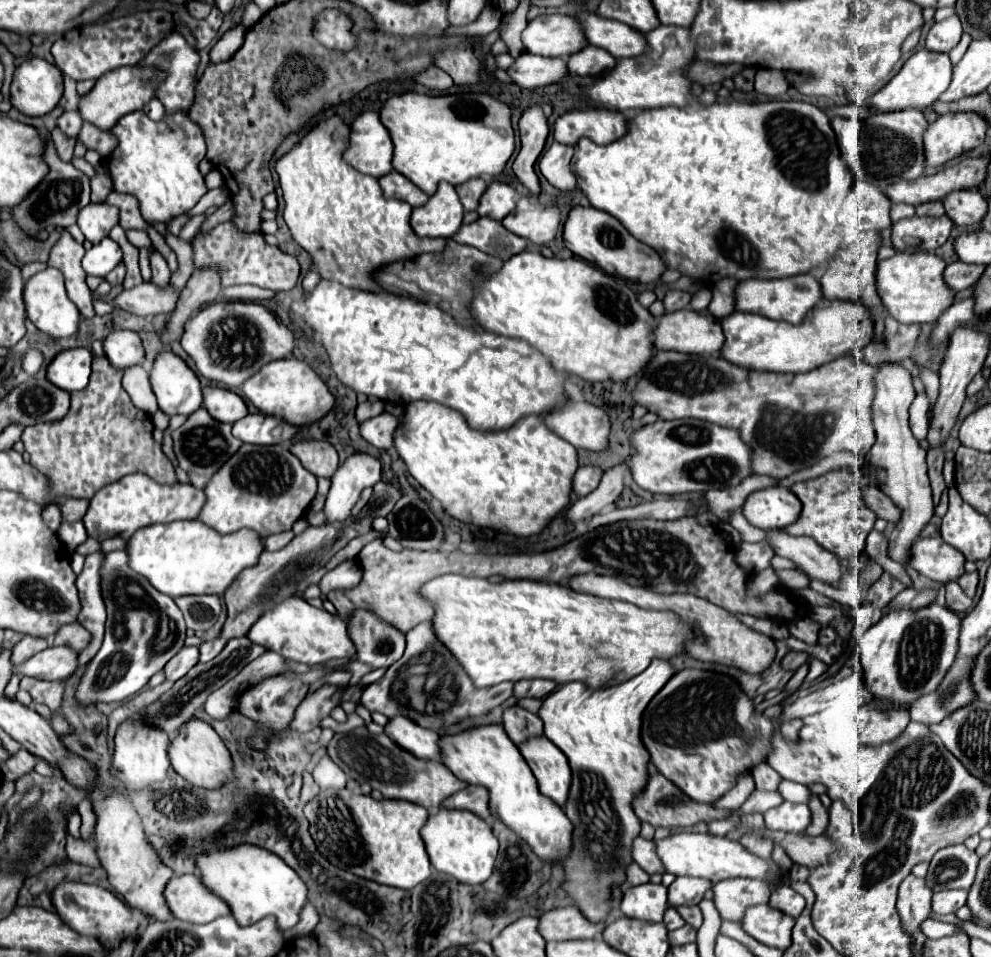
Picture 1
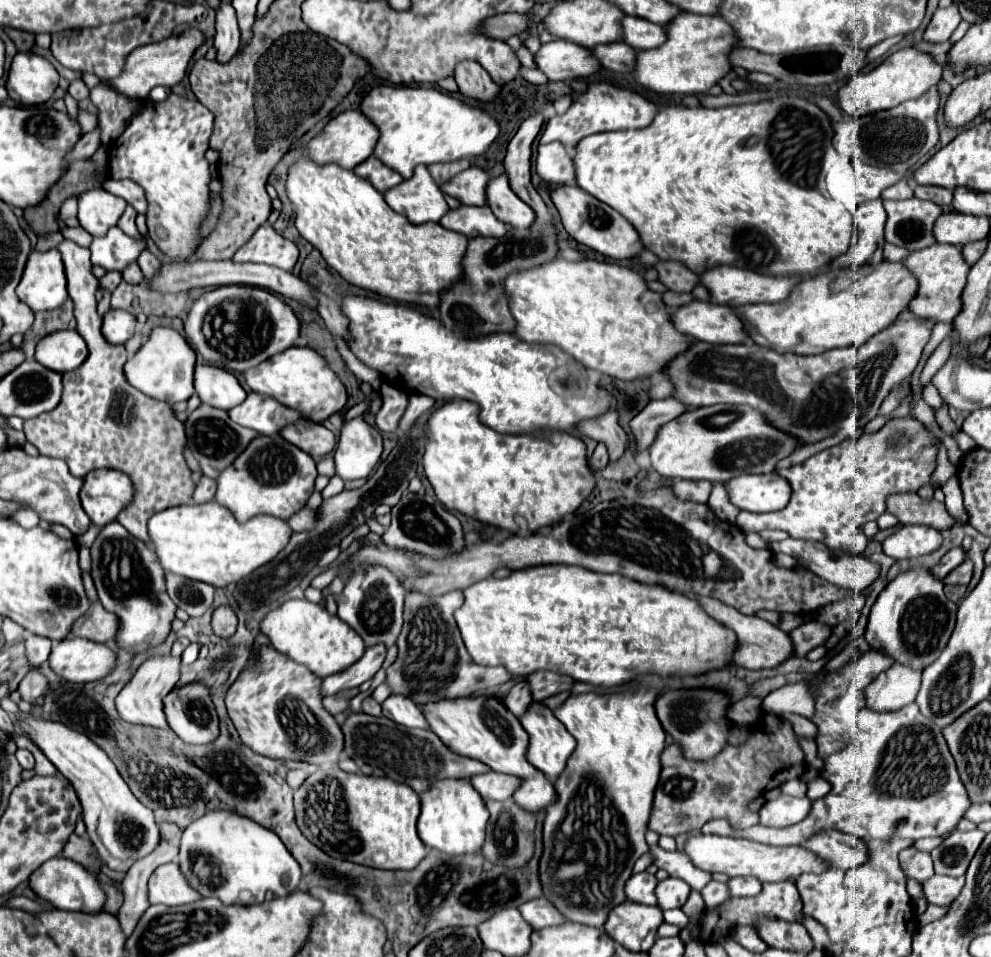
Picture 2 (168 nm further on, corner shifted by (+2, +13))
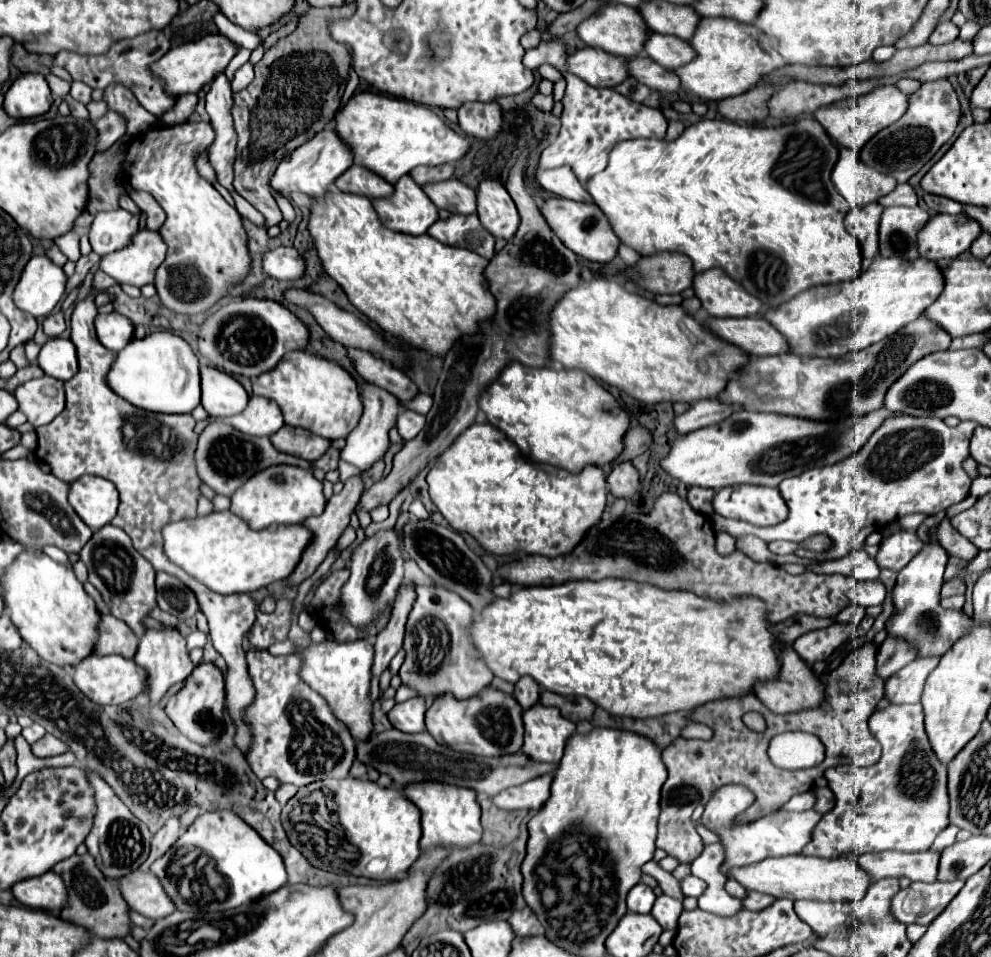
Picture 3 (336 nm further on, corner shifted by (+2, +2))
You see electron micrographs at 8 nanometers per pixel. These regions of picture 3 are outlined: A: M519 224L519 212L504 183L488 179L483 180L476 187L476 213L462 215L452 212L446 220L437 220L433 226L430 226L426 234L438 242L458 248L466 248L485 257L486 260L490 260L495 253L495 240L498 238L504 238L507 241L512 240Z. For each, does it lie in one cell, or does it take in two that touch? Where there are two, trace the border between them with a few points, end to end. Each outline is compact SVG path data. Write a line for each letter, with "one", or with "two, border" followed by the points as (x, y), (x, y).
A: two, border (476, 212), (480, 223), (495, 239)

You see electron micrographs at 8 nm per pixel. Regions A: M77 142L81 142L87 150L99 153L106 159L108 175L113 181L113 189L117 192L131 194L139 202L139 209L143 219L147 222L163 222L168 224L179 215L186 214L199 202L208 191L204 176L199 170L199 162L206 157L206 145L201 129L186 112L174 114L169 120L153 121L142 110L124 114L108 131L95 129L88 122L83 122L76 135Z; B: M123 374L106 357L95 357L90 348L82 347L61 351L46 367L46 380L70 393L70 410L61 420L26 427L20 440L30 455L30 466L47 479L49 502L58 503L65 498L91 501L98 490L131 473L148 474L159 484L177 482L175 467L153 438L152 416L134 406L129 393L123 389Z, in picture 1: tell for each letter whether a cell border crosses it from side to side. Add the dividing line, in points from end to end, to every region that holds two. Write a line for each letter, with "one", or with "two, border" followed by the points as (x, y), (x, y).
A: two, border (107, 132), (115, 139), (115, 146), (106, 158)
B: two, border (94, 356), (91, 361), (91, 371), (86, 386), (69, 392)

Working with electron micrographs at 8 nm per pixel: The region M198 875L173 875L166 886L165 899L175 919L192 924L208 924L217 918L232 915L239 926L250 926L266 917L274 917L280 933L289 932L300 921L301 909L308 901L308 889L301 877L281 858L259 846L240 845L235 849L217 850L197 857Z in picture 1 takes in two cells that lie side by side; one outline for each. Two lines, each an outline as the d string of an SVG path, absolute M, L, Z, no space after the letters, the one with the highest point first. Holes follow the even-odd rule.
M240 845L235 849L217 850L214 853L201 854L197 857L198 876L210 890L219 895L231 907L232 916L239 926L250 926L266 917L274 917L280 933L289 932L300 921L301 909L308 901L308 889L301 877L281 858L259 846Z
M173 875L166 886L165 899L175 919L192 924L208 924L232 915L231 907L210 890L198 875Z

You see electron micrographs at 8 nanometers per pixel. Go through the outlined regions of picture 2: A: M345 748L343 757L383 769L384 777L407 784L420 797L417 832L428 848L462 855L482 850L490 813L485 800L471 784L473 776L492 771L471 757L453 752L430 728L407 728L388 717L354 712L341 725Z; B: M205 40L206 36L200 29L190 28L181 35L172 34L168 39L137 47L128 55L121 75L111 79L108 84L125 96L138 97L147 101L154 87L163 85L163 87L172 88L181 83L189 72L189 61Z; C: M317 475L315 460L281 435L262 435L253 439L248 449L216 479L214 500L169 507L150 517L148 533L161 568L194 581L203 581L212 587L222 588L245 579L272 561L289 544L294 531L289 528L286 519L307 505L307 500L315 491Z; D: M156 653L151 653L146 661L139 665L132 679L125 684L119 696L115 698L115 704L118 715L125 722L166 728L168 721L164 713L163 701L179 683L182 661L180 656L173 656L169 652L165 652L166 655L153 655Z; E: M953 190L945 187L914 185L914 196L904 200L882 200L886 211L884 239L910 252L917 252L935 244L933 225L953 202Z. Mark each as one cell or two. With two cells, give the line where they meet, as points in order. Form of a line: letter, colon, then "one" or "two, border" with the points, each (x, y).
A: two, border (469, 780), (453, 778), (435, 780), (419, 794)
B: one
C: two, border (214, 500), (243, 523), (261, 514), (271, 514), (285, 520)
D: one
E: two, border (913, 196), (930, 200), (945, 209)

